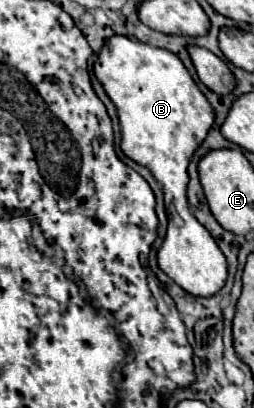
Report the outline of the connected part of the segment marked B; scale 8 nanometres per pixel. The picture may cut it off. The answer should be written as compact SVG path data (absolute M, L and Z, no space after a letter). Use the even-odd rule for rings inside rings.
M123 36L105 42L93 70L117 108L123 154L149 168L155 180L163 184L169 226L157 254L159 268L193 296L209 298L217 294L227 280L227 260L187 206L187 168L191 156L213 126L215 112L211 104L175 54Z

